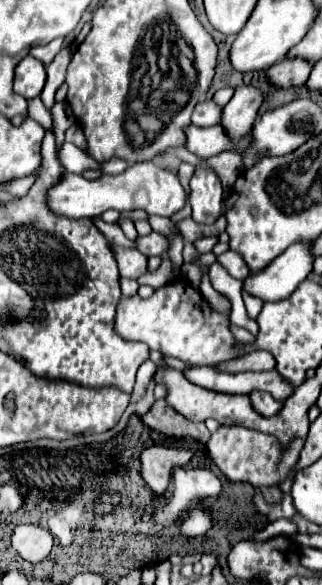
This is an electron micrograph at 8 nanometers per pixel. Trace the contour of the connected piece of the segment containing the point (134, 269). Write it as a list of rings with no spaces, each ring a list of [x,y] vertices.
[[[112,245],[110,249],[112,249],[114,257],[116,257],[120,277],[138,279],[140,275],[144,275],[148,271],[148,257],[142,255],[138,249],[120,247],[120,245]]]

